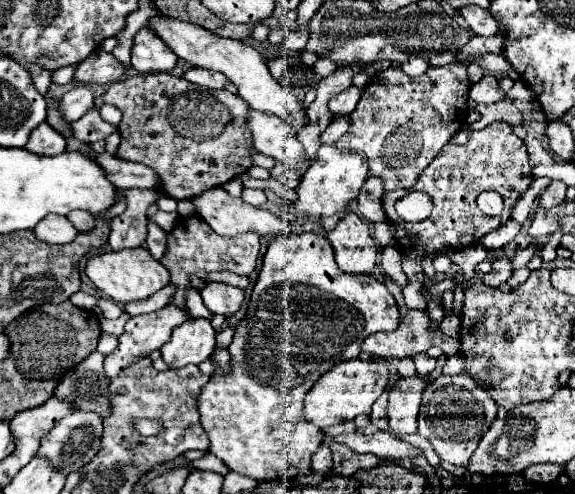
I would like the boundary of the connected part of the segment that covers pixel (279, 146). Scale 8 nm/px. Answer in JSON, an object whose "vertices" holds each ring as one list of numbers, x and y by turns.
{"vertices":[[248,109,246,127,252,133,252,145,258,153,282,161,288,169,304,165,304,149,300,147,294,129,278,115]]}

